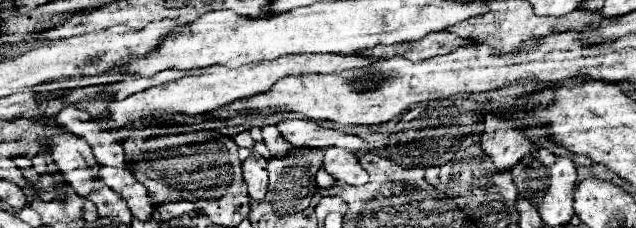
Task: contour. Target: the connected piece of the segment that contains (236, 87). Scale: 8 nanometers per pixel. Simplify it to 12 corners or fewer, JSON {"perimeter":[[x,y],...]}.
{"perimeter":[[294,54],[196,74],[114,100],[114,128],[204,114],[284,76],[370,68],[362,54]]}

